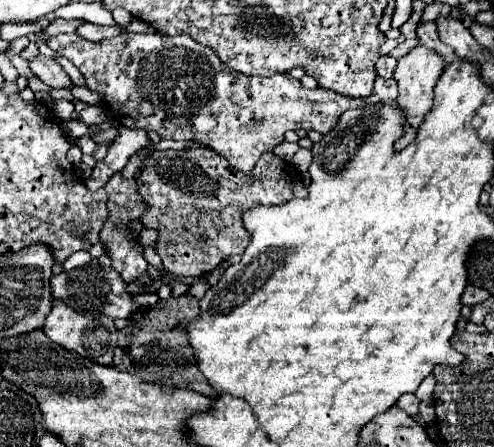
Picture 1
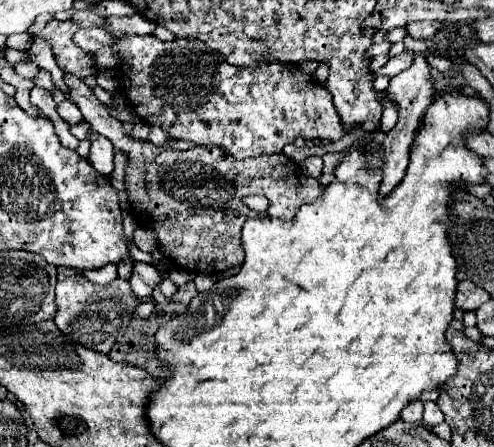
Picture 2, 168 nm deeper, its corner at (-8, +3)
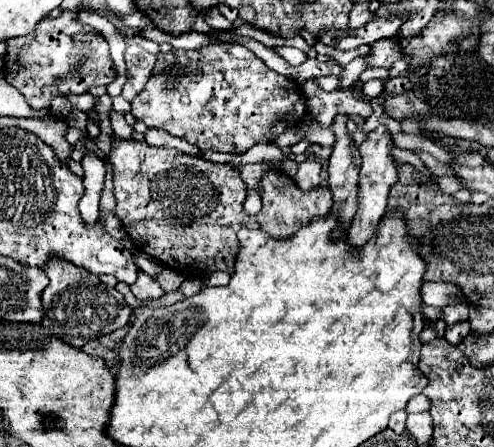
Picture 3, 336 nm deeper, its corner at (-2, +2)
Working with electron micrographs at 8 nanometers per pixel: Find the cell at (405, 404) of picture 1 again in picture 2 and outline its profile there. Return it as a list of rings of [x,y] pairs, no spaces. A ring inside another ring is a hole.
[[[418,400],[418,402],[408,404],[408,406],[402,410],[400,418],[406,420],[406,422],[412,422],[412,424],[414,424],[414,422],[420,422],[420,420],[422,420],[422,402]]]

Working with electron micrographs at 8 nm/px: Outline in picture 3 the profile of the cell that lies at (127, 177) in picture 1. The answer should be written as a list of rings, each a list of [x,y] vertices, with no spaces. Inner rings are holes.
[[[144,271],[138,273],[138,279],[136,279],[136,283],[130,289],[132,289],[134,297],[142,299],[142,301],[146,301],[146,299],[158,299],[158,297],[164,295],[164,291],[158,285],[156,277],[152,277],[152,275],[144,273]]]

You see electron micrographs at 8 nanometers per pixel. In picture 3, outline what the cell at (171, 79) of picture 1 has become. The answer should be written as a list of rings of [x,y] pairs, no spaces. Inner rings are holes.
[[[240,43],[208,45],[202,49],[160,53],[146,89],[132,101],[132,115],[148,127],[166,129],[200,149],[244,153],[258,143],[274,143],[280,133],[298,123],[308,111],[300,85],[264,65]]]

